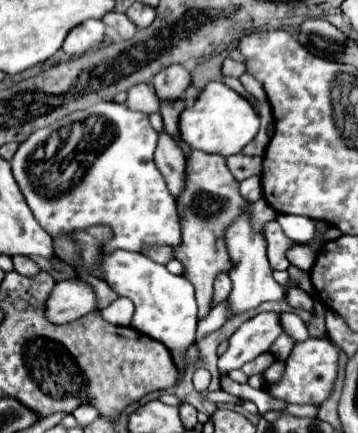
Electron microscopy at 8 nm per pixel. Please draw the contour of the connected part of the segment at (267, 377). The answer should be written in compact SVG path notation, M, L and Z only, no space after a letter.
M276 360L272 363L272 365L267 368L267 370L263 374L264 384L268 386L272 386L272 384L276 384L278 382L285 369L285 361Z

